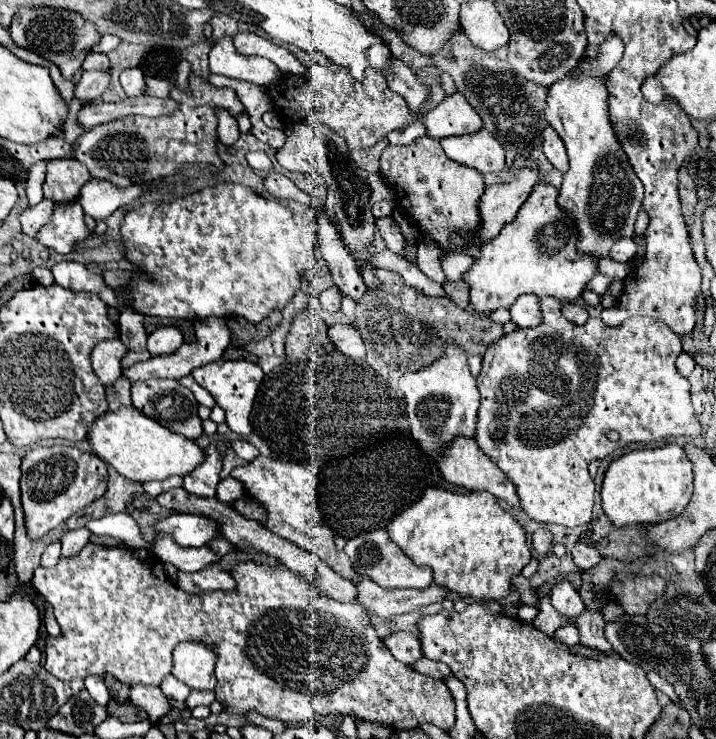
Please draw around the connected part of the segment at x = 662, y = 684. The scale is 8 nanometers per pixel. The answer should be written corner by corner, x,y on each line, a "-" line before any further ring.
650,671
650,673
648,673
648,681
652,683
652,687
654,687
654,689
658,689
658,691
666,693
674,703
678,703
678,705
680,705
680,699
678,699
678,695
674,693
674,687
672,687
664,677
660,677
656,671

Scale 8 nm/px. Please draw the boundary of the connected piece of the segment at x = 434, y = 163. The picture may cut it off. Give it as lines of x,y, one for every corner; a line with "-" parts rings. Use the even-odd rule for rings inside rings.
420,137
410,145
402,145
402,147
394,147
388,145
382,155
380,155
380,173
386,179
386,183
394,189
396,199
400,203
400,207
416,221
416,225
430,235
430,239
434,239
438,243
440,249
448,249
450,245
450,229
458,227
458,229
468,229
474,231
480,223
480,215
478,215
478,195
482,195
484,191
484,179
478,171
460,165
452,159
446,157
446,153
442,151
442,145
438,139
434,137

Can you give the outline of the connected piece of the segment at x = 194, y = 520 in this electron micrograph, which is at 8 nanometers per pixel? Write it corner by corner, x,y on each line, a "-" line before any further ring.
170,513
168,517
154,521
152,531
156,535
170,535
180,547
202,547
218,537
218,523
202,515

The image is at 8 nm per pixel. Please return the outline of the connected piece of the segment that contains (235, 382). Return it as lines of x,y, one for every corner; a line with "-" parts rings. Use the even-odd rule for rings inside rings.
218,359
214,363
208,363
208,365
202,365
202,367
194,369
192,375
194,375
196,383
200,387
204,387
214,397
214,401
226,411
228,427
238,435
248,435
252,431
249,417
254,397
256,397
260,381
264,377
262,369
256,363
250,363
250,361
224,361
224,359

